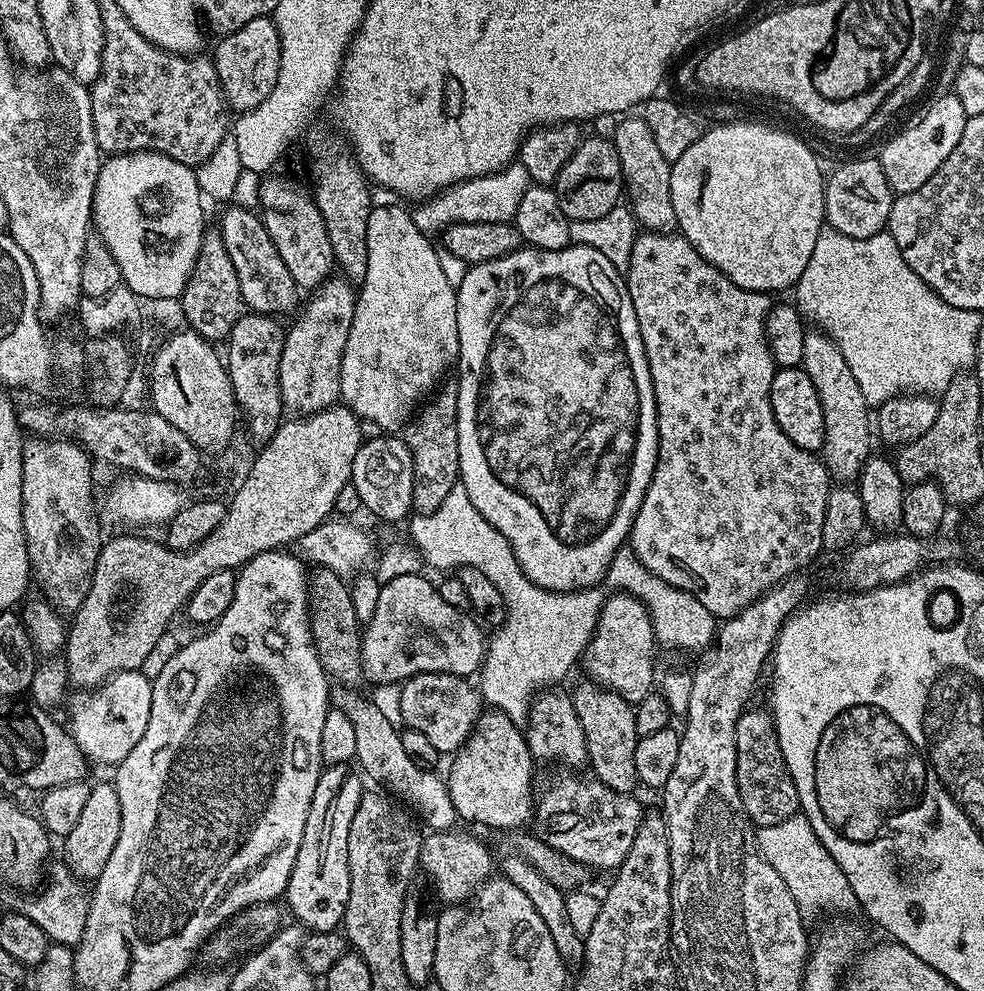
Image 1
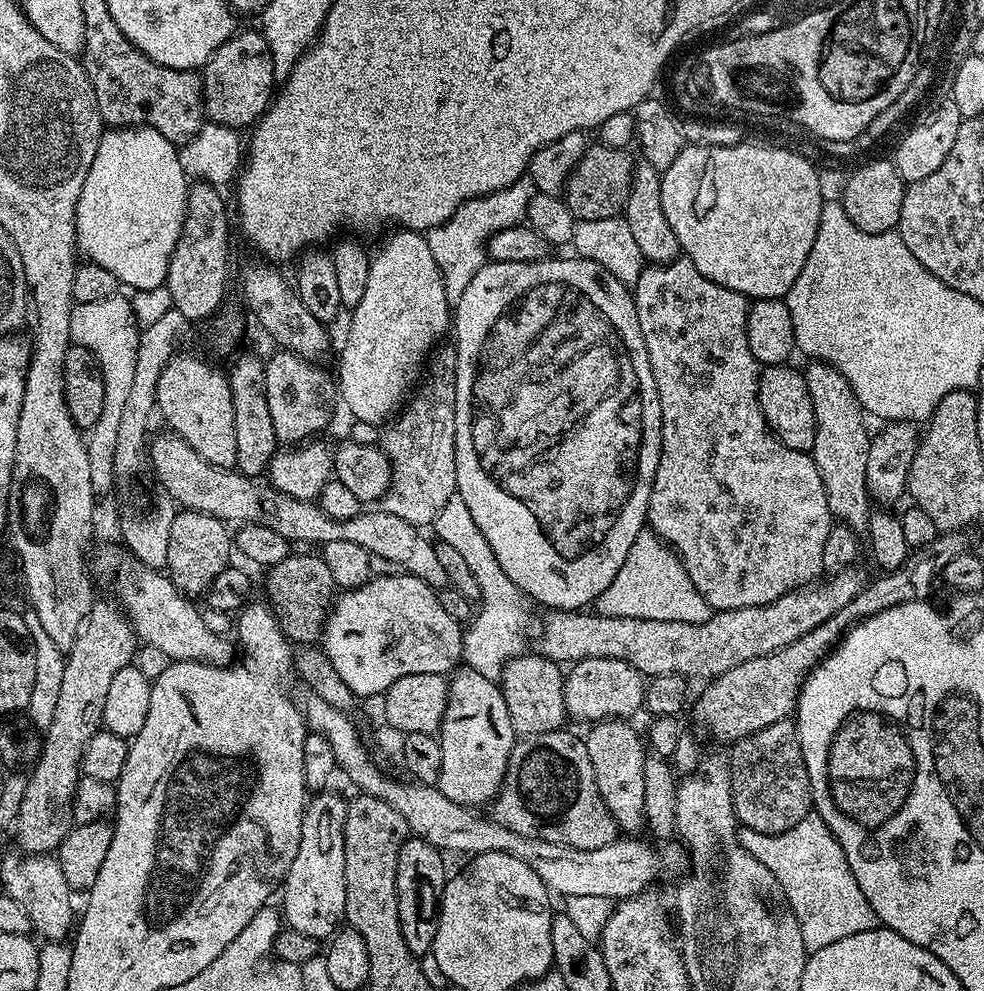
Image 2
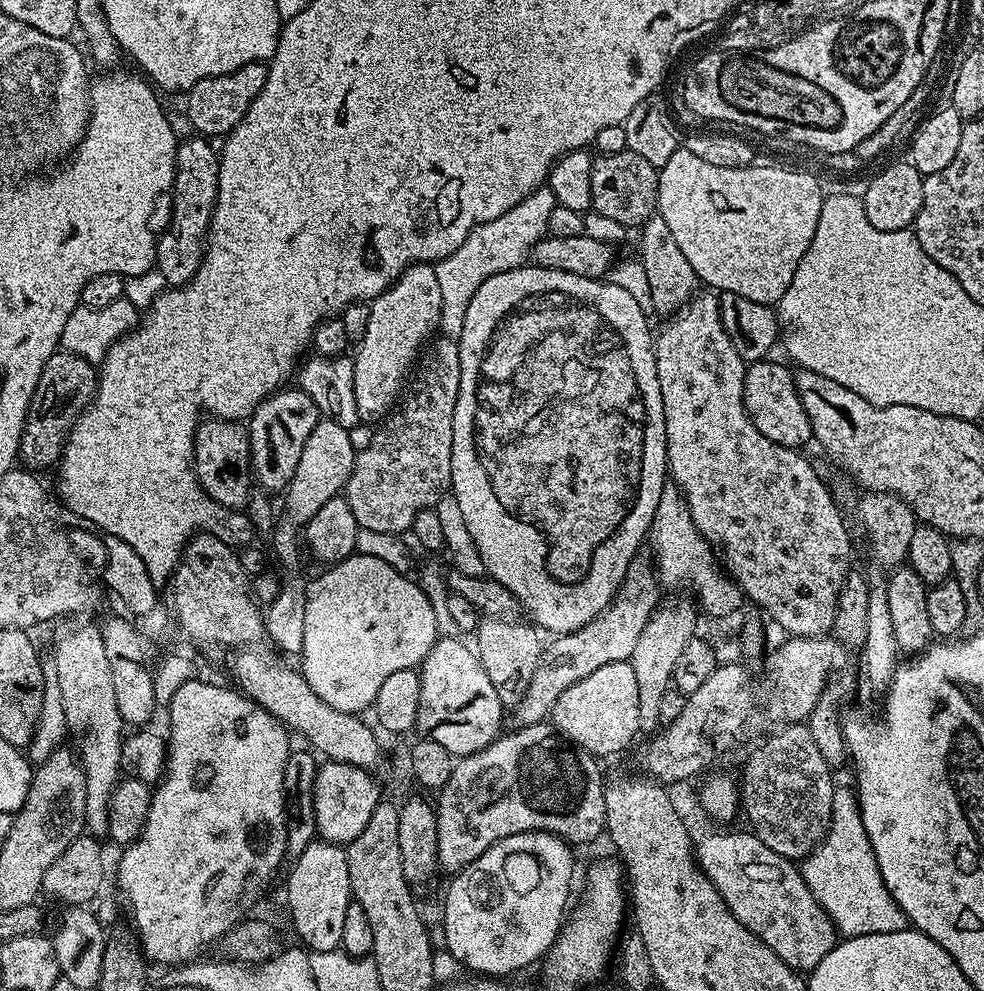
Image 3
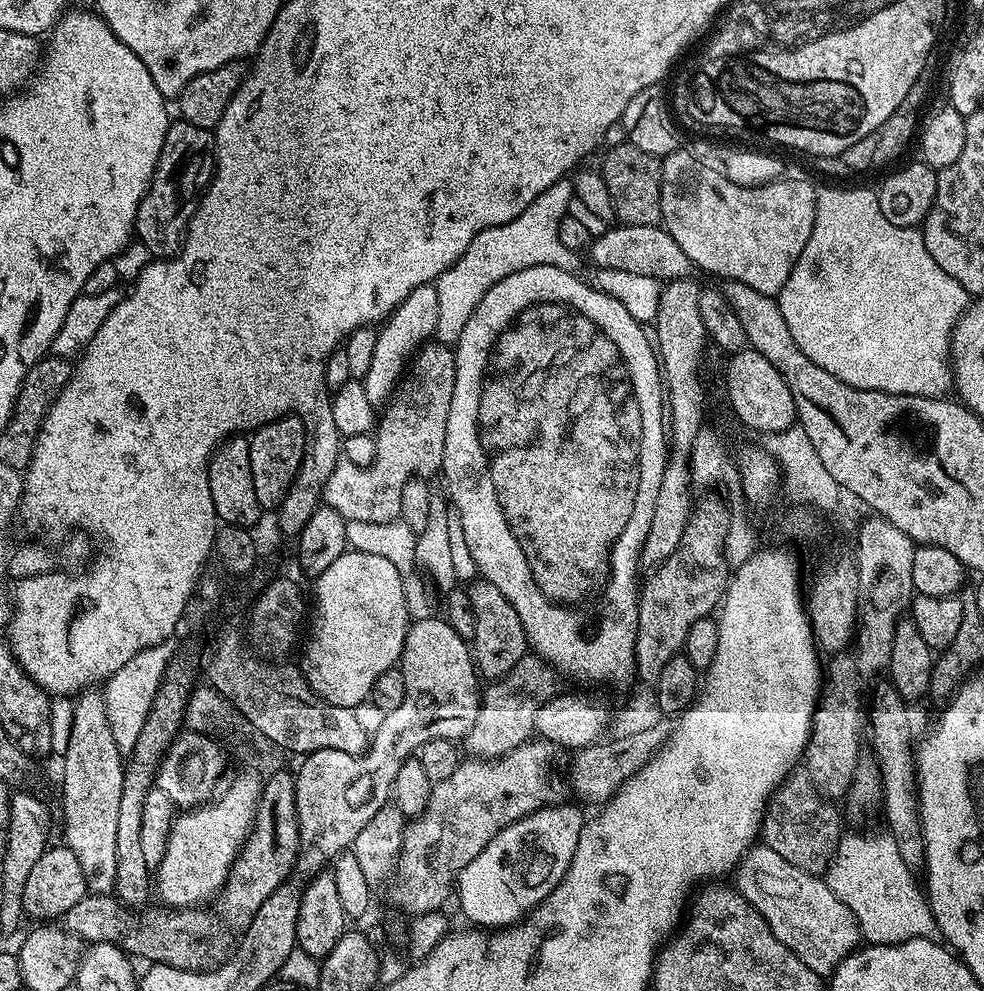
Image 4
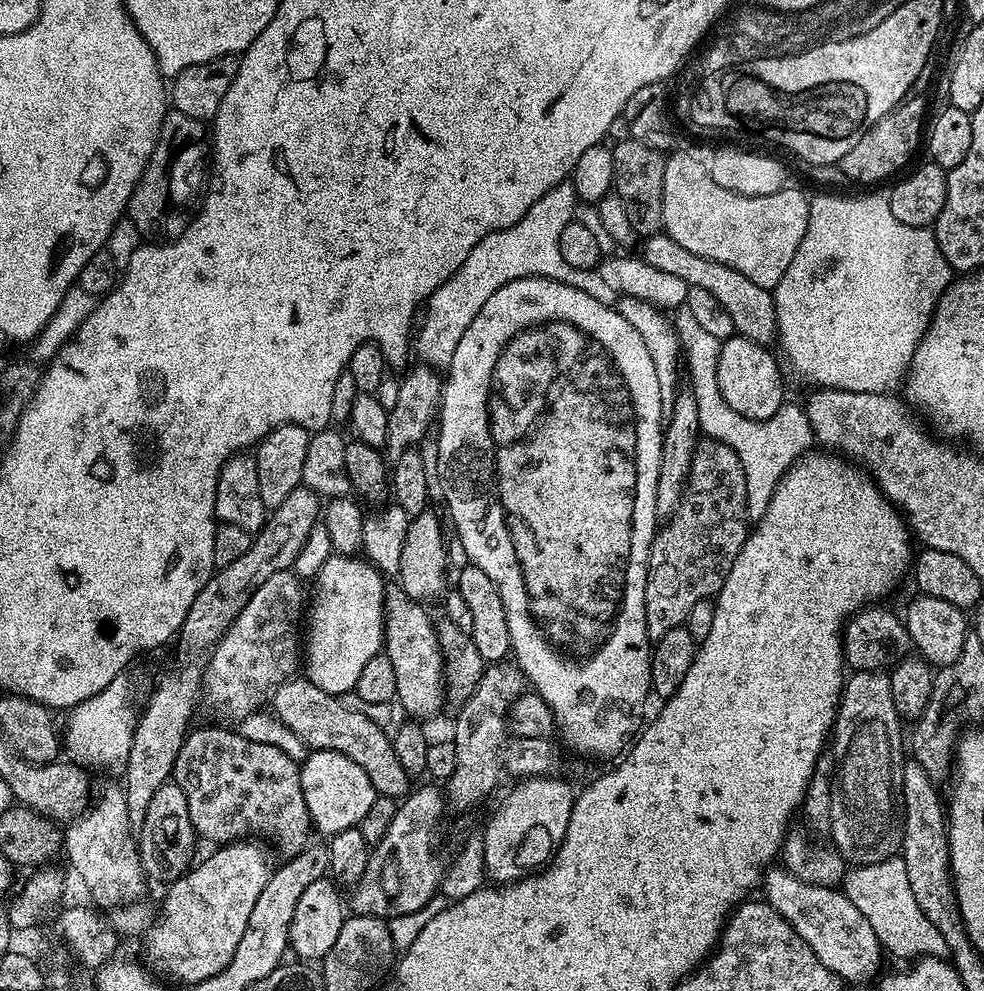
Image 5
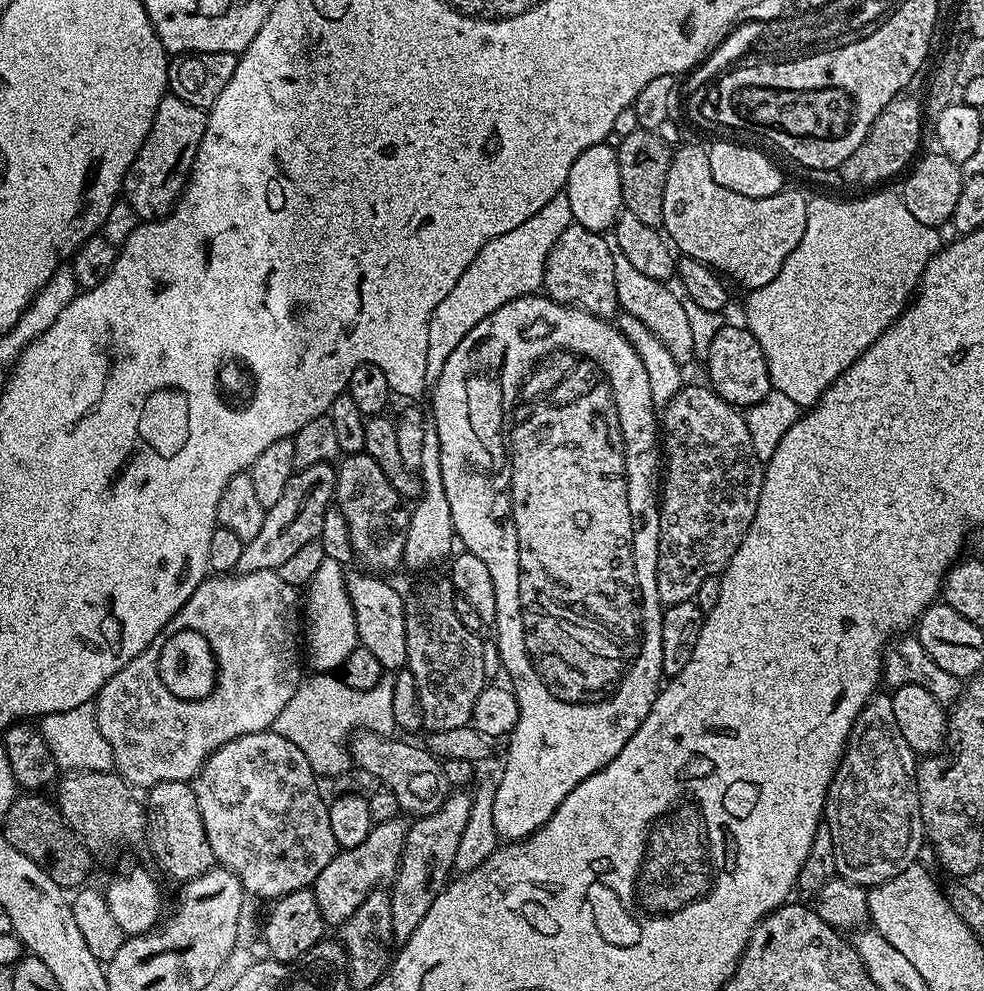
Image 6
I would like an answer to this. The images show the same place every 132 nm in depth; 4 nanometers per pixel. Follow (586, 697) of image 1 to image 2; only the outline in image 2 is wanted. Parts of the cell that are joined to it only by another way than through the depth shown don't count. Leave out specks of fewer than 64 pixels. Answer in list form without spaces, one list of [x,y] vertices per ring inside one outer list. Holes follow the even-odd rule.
[[[624,718],[615,720],[597,720],[591,725],[588,736],[583,737],[586,750],[590,754],[590,766],[594,766],[594,774],[598,782],[598,794],[602,794],[602,802],[606,802],[606,810],[614,818],[617,829],[624,834],[636,834],[645,827],[644,795],[646,794],[646,778],[644,777],[644,761],[646,744],[631,728]]]

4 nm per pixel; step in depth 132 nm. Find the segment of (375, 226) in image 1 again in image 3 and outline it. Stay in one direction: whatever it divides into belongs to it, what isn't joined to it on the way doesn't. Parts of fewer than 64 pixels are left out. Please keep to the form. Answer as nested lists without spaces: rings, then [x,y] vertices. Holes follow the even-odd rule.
[[[432,264],[408,265],[395,284],[371,301],[366,338],[352,360],[352,385],[361,421],[380,422],[393,411],[426,341],[437,331],[441,310],[442,293]]]

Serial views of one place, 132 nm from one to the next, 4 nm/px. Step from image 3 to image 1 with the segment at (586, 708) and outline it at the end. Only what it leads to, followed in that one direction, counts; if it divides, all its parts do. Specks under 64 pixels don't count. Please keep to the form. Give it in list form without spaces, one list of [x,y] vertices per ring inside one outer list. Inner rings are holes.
[[[617,591],[616,596],[609,595],[600,608],[600,616],[596,619],[596,629],[590,638],[587,648],[582,657],[582,668],[589,677],[598,684],[617,692],[623,700],[629,704],[637,706],[648,696],[653,695],[654,685],[658,680],[656,672],[656,631],[652,625],[652,619],[648,613],[648,606],[643,604],[637,596],[630,596],[627,592]]]

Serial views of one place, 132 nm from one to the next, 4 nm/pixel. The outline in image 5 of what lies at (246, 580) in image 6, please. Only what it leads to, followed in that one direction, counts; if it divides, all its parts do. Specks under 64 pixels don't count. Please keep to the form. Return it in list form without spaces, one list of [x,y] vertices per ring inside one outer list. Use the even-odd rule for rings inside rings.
[[[295,571],[279,572],[273,574],[268,581],[262,582],[258,590],[242,606],[242,614],[234,618],[234,622],[228,627],[212,655],[208,658],[208,666],[204,669],[202,681],[202,696],[206,701],[212,700],[212,708],[229,716],[233,722],[245,720],[250,713],[261,711],[269,703],[270,697],[277,688],[287,684],[297,675],[296,667],[302,664],[302,620],[300,615],[306,612],[306,596],[302,589],[302,581]]]

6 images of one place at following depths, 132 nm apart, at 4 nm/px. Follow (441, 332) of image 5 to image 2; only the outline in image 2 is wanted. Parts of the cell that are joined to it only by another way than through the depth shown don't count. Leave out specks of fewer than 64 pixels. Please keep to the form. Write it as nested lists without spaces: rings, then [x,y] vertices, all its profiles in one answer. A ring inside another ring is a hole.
[[[522,178],[502,190],[491,192],[488,196],[468,200],[456,208],[454,215],[445,224],[431,228],[426,233],[430,254],[434,254],[434,262],[438,262],[438,270],[442,274],[449,302],[460,300],[466,286],[470,286],[474,274],[478,274],[478,270],[484,268],[488,239],[498,234],[498,230],[506,230],[515,224],[525,223],[530,202],[537,194],[531,180]]]

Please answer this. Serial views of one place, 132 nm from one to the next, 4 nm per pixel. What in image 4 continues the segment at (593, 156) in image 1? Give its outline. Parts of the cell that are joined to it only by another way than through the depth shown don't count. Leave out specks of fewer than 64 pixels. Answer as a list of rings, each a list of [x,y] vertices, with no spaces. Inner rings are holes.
[[[616,142],[604,156],[602,175],[606,182],[606,190],[610,190],[610,198],[614,202],[616,220],[620,224],[634,226],[650,226],[660,224],[662,210],[662,163],[661,157],[646,154],[646,150],[638,150],[638,146],[627,142]]]

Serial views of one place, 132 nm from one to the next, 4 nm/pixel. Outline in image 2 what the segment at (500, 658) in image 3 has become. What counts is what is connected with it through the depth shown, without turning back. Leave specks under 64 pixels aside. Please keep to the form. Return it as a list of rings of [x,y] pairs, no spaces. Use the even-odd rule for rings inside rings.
[[[521,654],[512,659],[498,681],[506,698],[506,710],[510,710],[510,722],[520,738],[563,729],[568,716],[564,701],[565,673],[561,665],[539,654],[528,655]]]

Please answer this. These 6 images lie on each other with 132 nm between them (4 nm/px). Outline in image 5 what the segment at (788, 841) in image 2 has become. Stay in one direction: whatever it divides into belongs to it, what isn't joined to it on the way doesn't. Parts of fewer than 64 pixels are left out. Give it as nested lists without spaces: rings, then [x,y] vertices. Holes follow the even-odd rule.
[[[891,856],[886,862],[853,867],[845,875],[842,891],[858,910],[862,910],[862,914],[866,914],[866,922],[874,926],[881,949],[888,951],[889,948],[894,955],[909,961],[913,958],[940,958],[947,953],[948,947],[942,942],[942,934],[938,934],[938,926],[922,914],[922,906],[918,906],[918,898],[914,898],[914,890],[910,890],[906,862],[900,856]]]

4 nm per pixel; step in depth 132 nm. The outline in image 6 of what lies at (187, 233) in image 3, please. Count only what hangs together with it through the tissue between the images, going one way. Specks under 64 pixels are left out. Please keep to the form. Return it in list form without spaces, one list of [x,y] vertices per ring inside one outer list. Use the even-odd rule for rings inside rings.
[[[165,94],[162,102],[158,102],[150,134],[146,134],[142,150],[138,150],[130,170],[124,175],[123,199],[141,221],[159,220],[176,207],[192,173],[192,163],[198,154],[202,134],[206,134],[207,121],[205,109],[190,106],[190,102],[182,102],[177,96]]]

